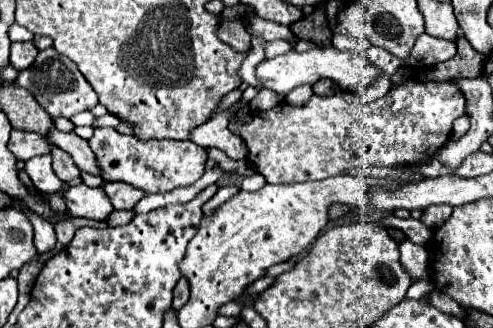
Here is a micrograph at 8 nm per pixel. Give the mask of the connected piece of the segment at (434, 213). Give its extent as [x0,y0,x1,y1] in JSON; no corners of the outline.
[425,205,451,229]

